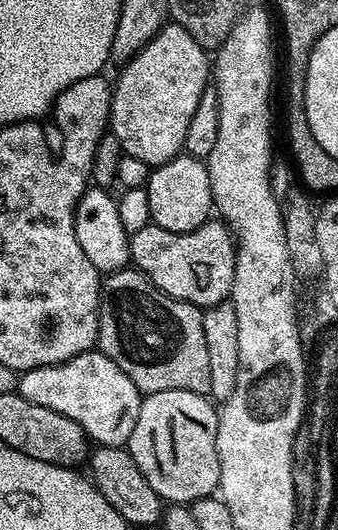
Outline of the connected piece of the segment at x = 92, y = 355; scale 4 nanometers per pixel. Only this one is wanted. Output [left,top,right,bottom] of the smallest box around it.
[18,348,142,447]

